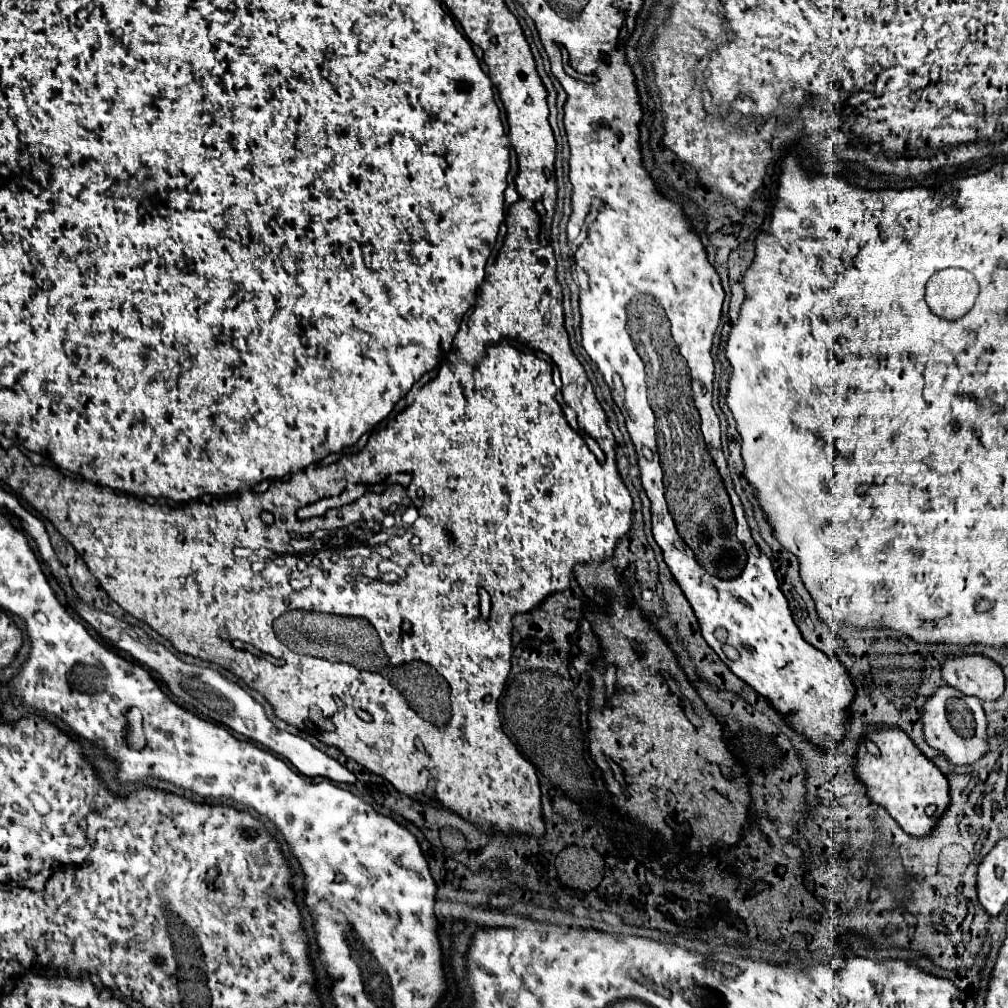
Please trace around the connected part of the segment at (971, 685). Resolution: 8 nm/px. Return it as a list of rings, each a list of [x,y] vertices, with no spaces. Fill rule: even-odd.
[[[951,655],[941,665],[941,675],[949,685],[979,699],[997,699],[1005,687],[1001,667],[985,655]]]

